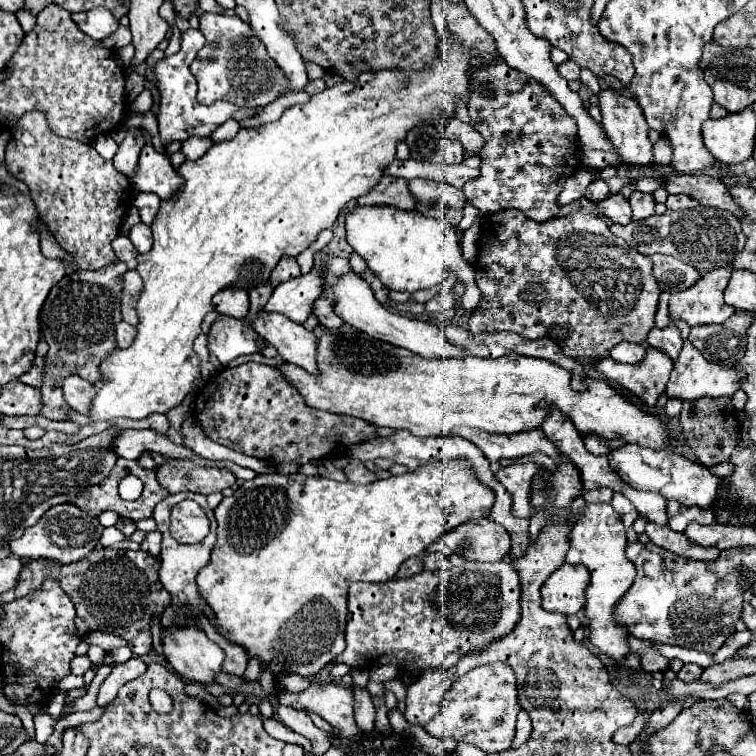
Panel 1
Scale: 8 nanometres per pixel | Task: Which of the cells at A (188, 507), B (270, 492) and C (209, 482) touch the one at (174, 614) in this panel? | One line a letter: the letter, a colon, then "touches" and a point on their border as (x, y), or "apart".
A: touches (170, 522)
B: touches (209, 559)
C: touches (188, 491)

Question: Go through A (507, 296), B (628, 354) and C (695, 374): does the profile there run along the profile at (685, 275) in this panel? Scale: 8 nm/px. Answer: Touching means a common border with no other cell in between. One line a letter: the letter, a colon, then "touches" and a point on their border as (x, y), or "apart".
A: touches (653, 275)
B: apart
C: apart

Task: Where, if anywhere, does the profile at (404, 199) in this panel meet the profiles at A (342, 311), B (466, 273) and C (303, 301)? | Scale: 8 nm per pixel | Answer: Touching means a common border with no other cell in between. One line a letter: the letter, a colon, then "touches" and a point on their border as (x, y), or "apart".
A: apart
B: touches (383, 205)
C: apart

